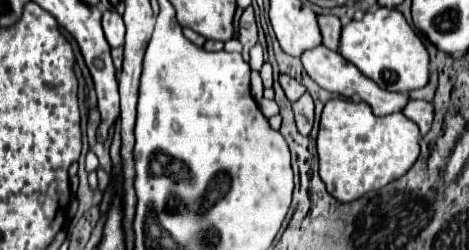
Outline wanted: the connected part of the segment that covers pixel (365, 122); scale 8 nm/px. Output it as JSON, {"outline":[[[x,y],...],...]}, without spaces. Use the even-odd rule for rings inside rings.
{"outline":[[[333,98],[327,102],[317,136],[319,176],[339,202],[351,202],[403,176],[419,156],[419,128],[401,112],[375,116],[365,102]]]}

